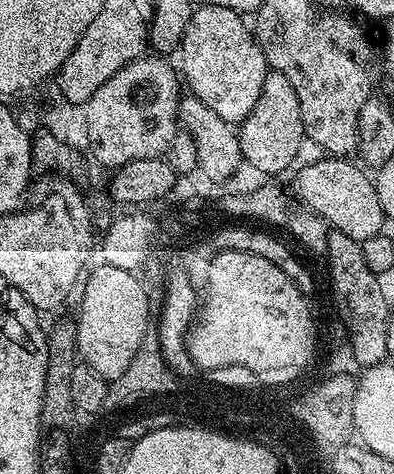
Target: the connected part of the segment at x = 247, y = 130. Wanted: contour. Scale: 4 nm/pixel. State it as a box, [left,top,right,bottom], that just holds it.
[237,72,306,173]

